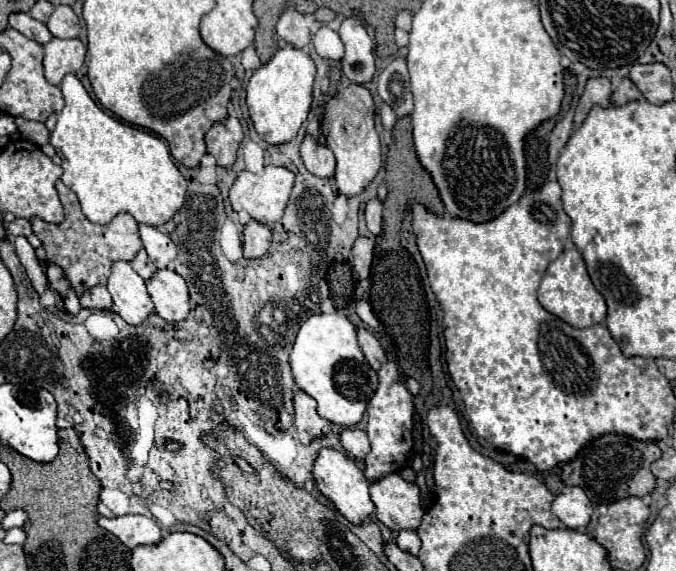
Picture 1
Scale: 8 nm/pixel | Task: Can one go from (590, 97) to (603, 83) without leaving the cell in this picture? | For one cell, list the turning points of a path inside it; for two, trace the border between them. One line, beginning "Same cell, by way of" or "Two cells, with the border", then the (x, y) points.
Same cell, by way of (600, 92)

